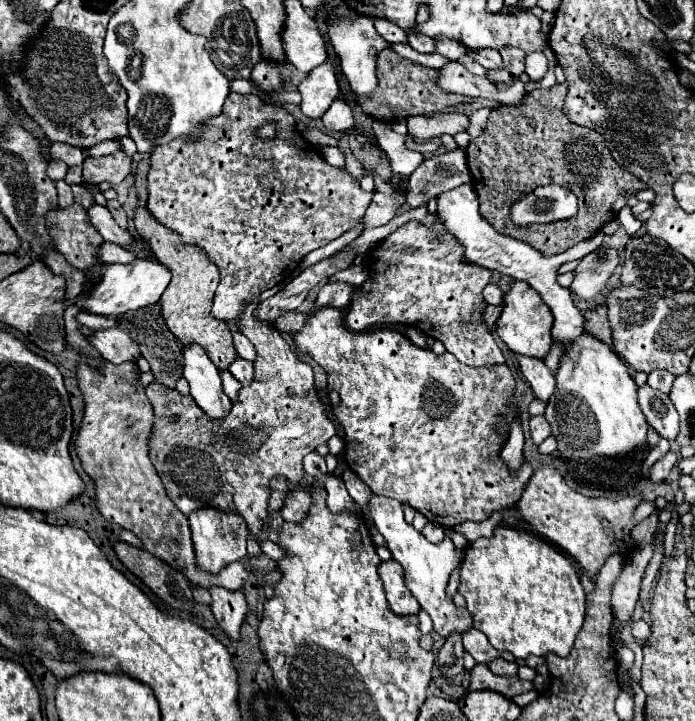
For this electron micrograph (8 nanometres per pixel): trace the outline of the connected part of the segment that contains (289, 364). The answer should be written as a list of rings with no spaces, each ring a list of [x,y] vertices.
[[[256,299],[248,303],[244,315],[240,317],[240,329],[248,335],[248,339],[256,347],[254,359],[254,381],[240,389],[236,401],[232,403],[232,411],[222,419],[210,419],[194,401],[192,395],[182,395],[176,389],[170,389],[162,383],[150,383],[146,387],[146,395],[154,407],[156,419],[150,435],[150,461],[162,479],[168,497],[172,503],[188,517],[190,513],[214,507],[220,511],[238,513],[250,531],[248,539],[248,555],[260,555],[258,537],[262,535],[268,521],[268,497],[270,497],[270,481],[276,477],[286,477],[294,487],[304,489],[304,469],[302,459],[318,445],[328,443],[332,435],[336,435],[336,427],[332,419],[324,413],[324,407],[314,389],[312,369],[302,363],[294,349],[282,339],[280,331],[270,323],[260,323],[252,317],[256,307]]]

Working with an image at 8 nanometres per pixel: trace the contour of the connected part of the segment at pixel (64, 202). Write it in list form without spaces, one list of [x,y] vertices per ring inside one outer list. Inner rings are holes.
[[[56,181],[56,189],[58,189],[58,205],[60,205],[60,207],[68,207],[68,205],[74,203],[70,185],[68,185],[66,181]]]

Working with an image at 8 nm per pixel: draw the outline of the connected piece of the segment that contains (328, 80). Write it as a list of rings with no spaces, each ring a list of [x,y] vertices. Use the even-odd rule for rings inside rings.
[[[318,65],[312,73],[302,79],[298,91],[302,95],[302,113],[310,119],[320,119],[340,93],[332,65]]]

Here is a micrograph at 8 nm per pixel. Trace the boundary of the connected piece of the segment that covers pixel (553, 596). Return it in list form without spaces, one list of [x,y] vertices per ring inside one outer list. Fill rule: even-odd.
[[[506,525],[496,527],[492,537],[476,539],[466,547],[458,593],[466,599],[466,609],[472,615],[474,627],[482,631],[498,651],[510,651],[520,659],[526,659],[528,655],[544,657],[546,653],[566,657],[586,615],[586,595],[572,561],[544,537]]]

